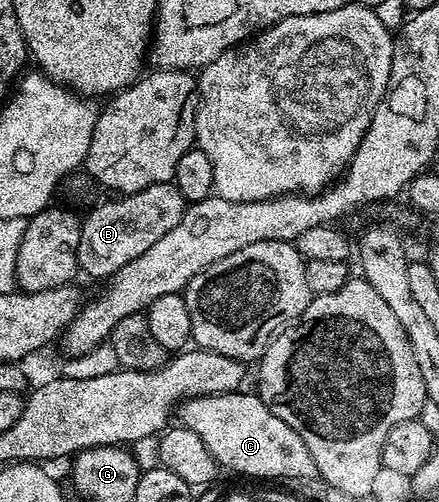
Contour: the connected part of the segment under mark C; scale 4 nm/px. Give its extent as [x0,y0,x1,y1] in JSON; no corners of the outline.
[178,390,316,480]

